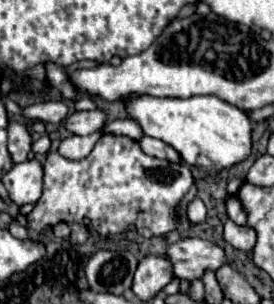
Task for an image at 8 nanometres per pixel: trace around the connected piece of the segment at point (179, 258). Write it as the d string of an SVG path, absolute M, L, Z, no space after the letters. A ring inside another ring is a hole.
M180 239L168 247L166 253L174 265L178 279L202 279L206 271L218 271L222 265L228 265L224 249L206 239Z

